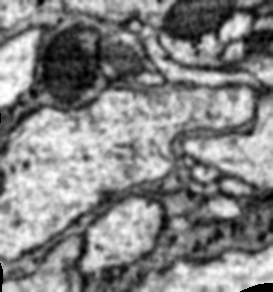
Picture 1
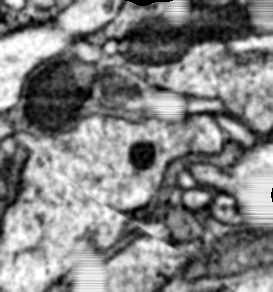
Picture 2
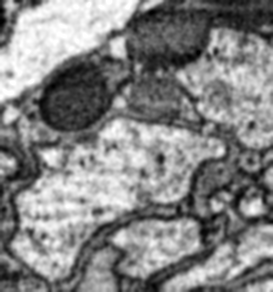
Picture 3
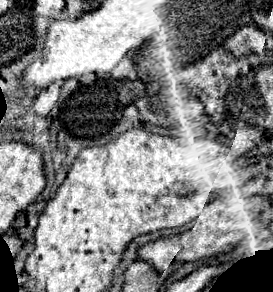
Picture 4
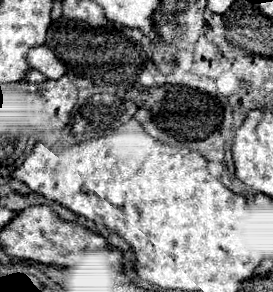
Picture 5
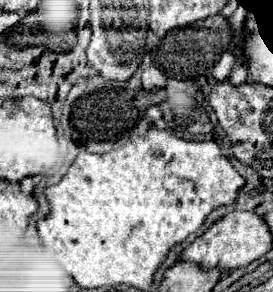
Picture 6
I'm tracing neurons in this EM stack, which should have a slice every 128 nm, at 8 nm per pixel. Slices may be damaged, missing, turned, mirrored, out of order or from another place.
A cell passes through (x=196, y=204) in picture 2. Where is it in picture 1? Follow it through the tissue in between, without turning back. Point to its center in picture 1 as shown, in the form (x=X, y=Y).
(x=201, y=174)

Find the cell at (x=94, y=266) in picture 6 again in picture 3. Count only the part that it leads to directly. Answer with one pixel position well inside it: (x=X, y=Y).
(x=87, y=182)

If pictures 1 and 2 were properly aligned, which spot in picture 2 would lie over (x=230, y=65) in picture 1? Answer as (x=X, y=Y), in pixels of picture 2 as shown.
(x=208, y=88)

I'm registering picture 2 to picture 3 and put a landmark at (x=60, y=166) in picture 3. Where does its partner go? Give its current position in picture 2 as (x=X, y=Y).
(x=67, y=187)

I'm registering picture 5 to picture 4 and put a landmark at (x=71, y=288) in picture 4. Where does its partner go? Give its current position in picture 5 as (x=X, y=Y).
(x=227, y=276)

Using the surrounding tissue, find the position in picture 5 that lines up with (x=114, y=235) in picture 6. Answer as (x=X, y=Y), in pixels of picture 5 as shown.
(x=170, y=244)

